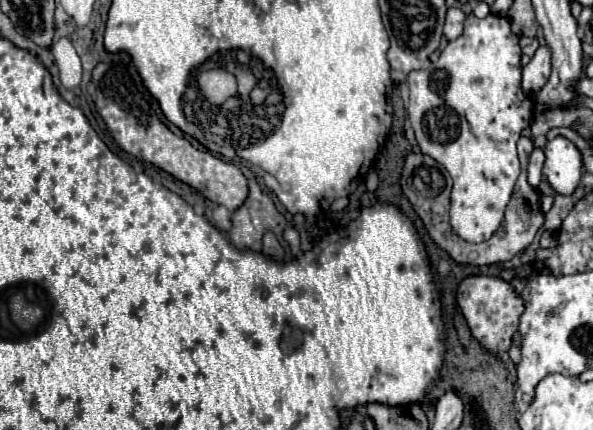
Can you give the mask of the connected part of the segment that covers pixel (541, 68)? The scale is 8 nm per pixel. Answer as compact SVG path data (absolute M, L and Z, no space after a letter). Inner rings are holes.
M540 45L532 61L522 69L522 89L526 95L534 97L550 77L550 49Z

